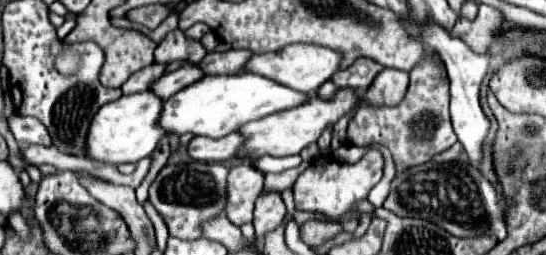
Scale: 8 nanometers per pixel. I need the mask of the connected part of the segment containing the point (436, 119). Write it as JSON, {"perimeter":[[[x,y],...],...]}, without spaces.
{"perimeter":[[[421,64],[421,68],[413,68],[409,76],[411,82],[401,104],[363,106],[349,120],[347,128],[347,142],[353,146],[383,144],[385,148],[389,148],[397,172],[425,164],[457,142],[449,116],[449,86],[445,84],[445,80],[441,80],[441,72],[437,72],[433,64]]]}

